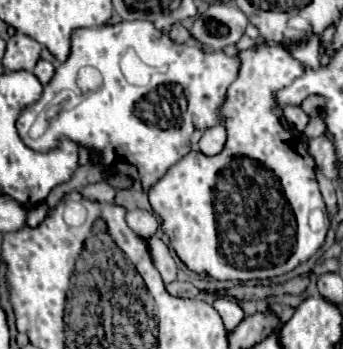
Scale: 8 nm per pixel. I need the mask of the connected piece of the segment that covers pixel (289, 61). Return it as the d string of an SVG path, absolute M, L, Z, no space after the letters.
M268 43L240 51L238 59L238 77L228 87L226 99L220 107L220 117L228 133L224 149L214 157L190 151L184 159L170 167L148 193L152 211L158 215L160 227L168 235L180 261L190 271L210 275L218 281L250 281L284 275L312 257L326 237L326 229L312 231L308 225L310 213L326 207L318 189L314 159L308 153L306 139L282 121L274 99L276 91L288 87L304 73L306 67L302 61L294 59L288 49Z

